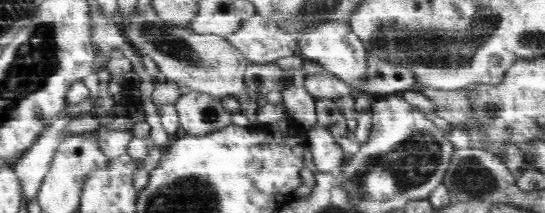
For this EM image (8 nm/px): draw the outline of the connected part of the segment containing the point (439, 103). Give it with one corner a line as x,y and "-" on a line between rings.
428,87
422,91
422,95
436,105
433,112
439,118
445,119
457,128
471,118
471,104
464,90
445,91

